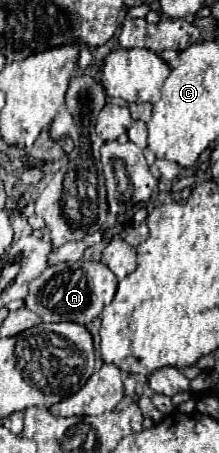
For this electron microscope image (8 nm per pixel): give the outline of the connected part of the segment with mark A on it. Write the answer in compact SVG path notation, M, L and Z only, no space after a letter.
M73 261L51 265L41 277L31 281L25 297L25 307L41 317L43 323L77 321L81 325L91 323L113 301L117 289L117 277L99 261Z

